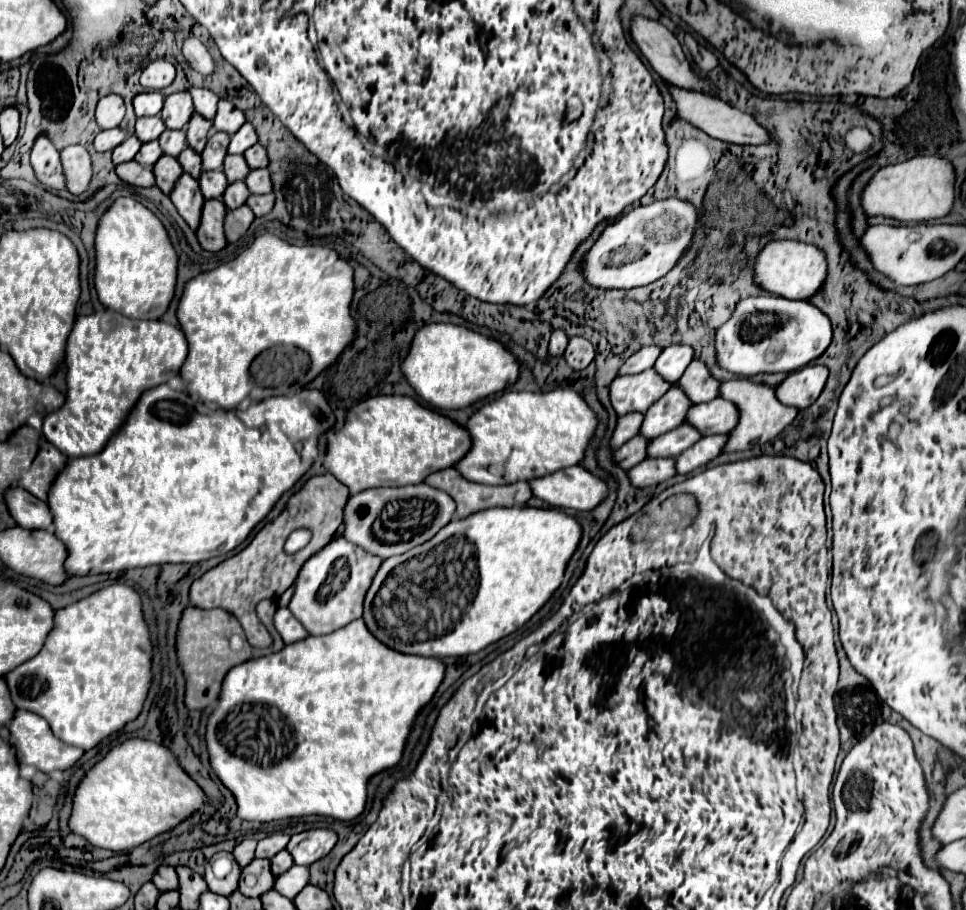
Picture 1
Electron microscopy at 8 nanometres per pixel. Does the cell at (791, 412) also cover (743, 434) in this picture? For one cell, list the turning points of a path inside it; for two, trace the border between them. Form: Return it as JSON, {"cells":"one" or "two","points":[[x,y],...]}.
{"cells":"one","points":[[759,422]]}

